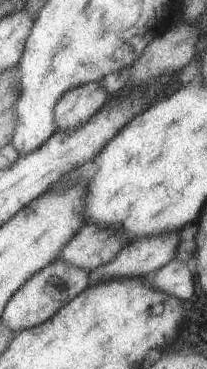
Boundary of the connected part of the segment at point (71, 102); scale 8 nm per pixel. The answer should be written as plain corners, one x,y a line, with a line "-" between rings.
92,81
66,91
54,106
57,130
66,130
83,125
96,114
110,98
100,81

